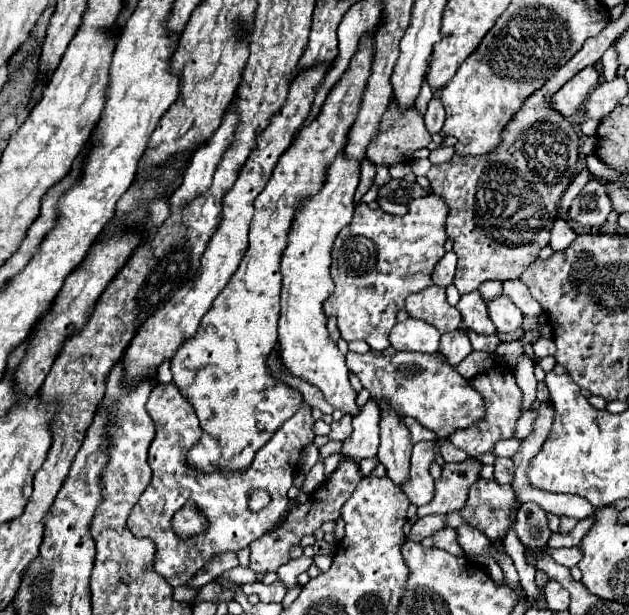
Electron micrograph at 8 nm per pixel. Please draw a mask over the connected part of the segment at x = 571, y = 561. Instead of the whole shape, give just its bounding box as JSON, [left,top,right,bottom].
[547,546,581,568]

